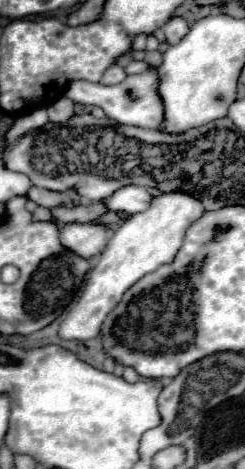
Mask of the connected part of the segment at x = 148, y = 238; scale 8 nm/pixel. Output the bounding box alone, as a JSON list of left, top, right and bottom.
[60,192,202,340]

